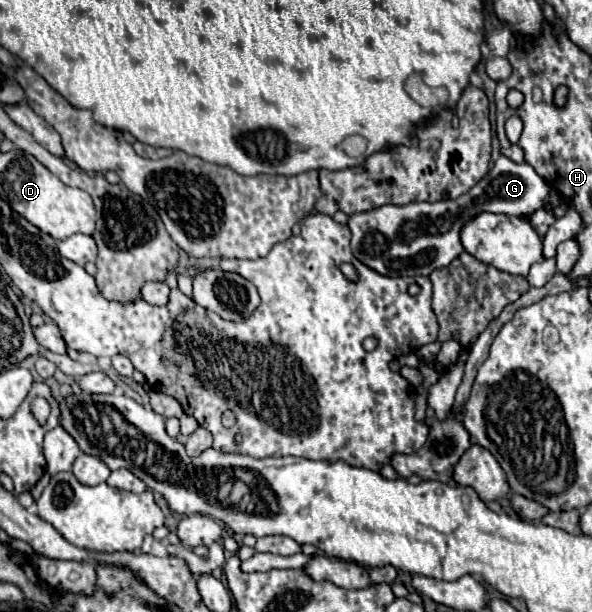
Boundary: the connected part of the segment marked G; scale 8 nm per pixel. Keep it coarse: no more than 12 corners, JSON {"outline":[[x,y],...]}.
{"outline":[[501,154],[457,200],[351,214],[351,252],[429,276],[483,210],[531,216],[549,184]]}

